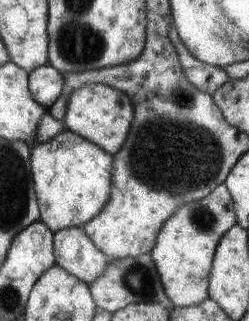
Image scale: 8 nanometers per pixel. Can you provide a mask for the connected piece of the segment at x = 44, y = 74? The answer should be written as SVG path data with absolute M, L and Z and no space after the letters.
M50 63L28 73L29 88L34 95L34 101L42 107L52 107L53 103L62 95L64 76L61 71L52 67Z

